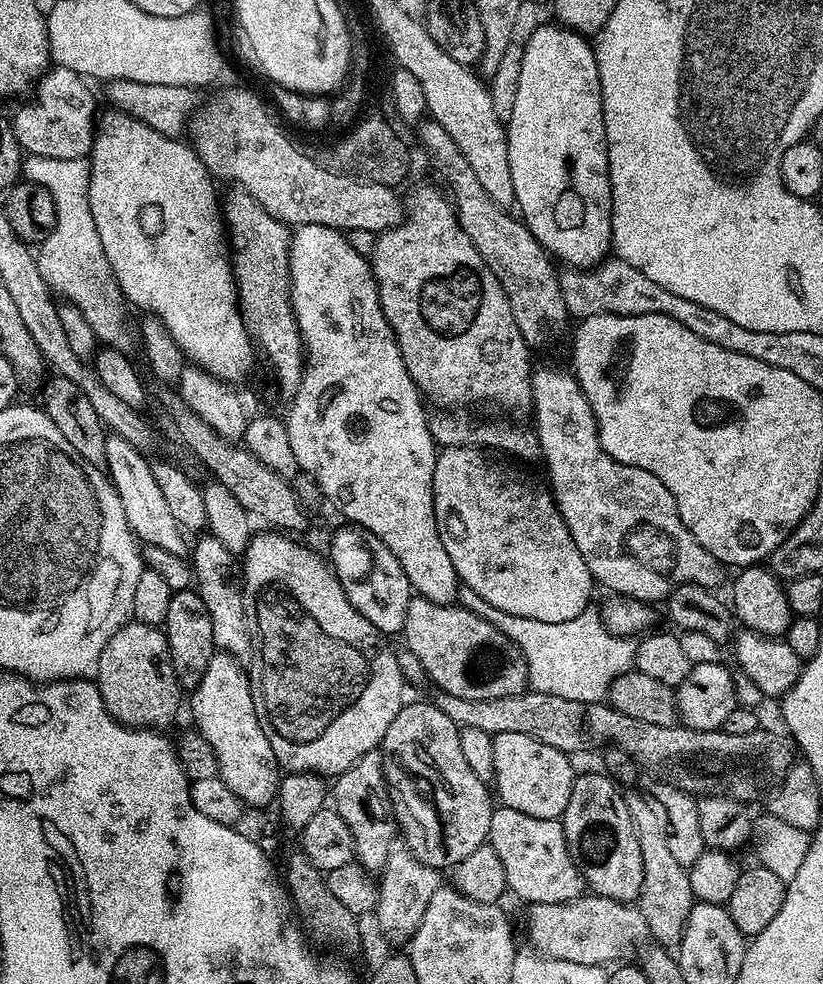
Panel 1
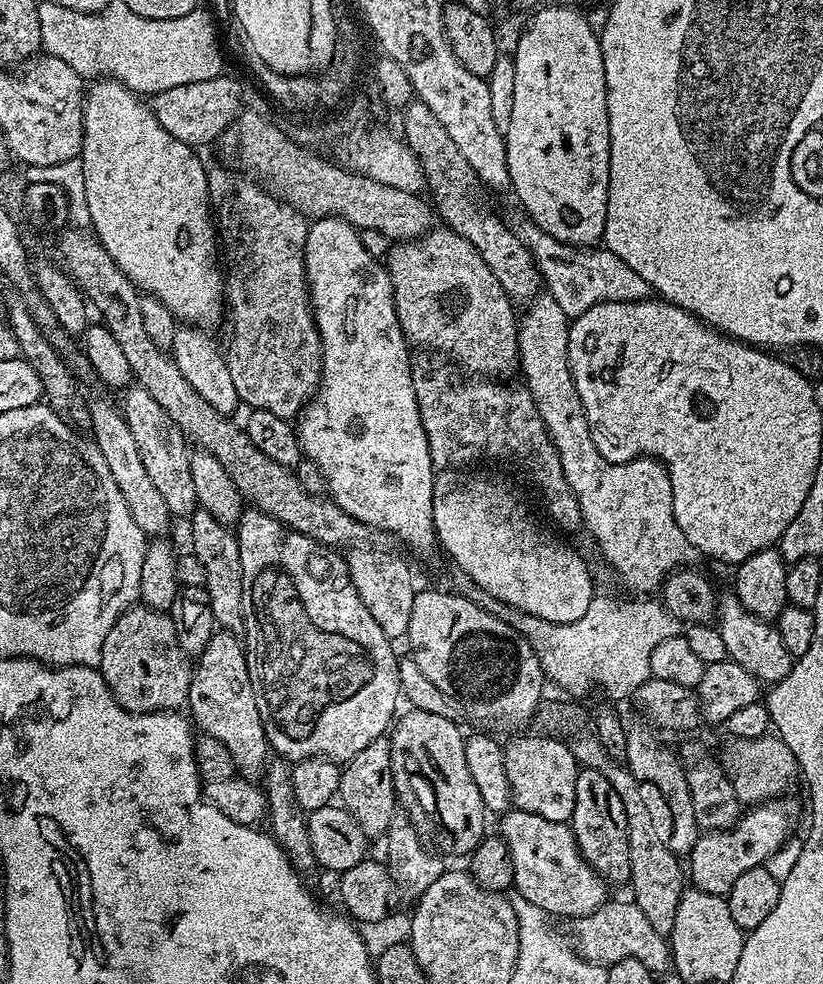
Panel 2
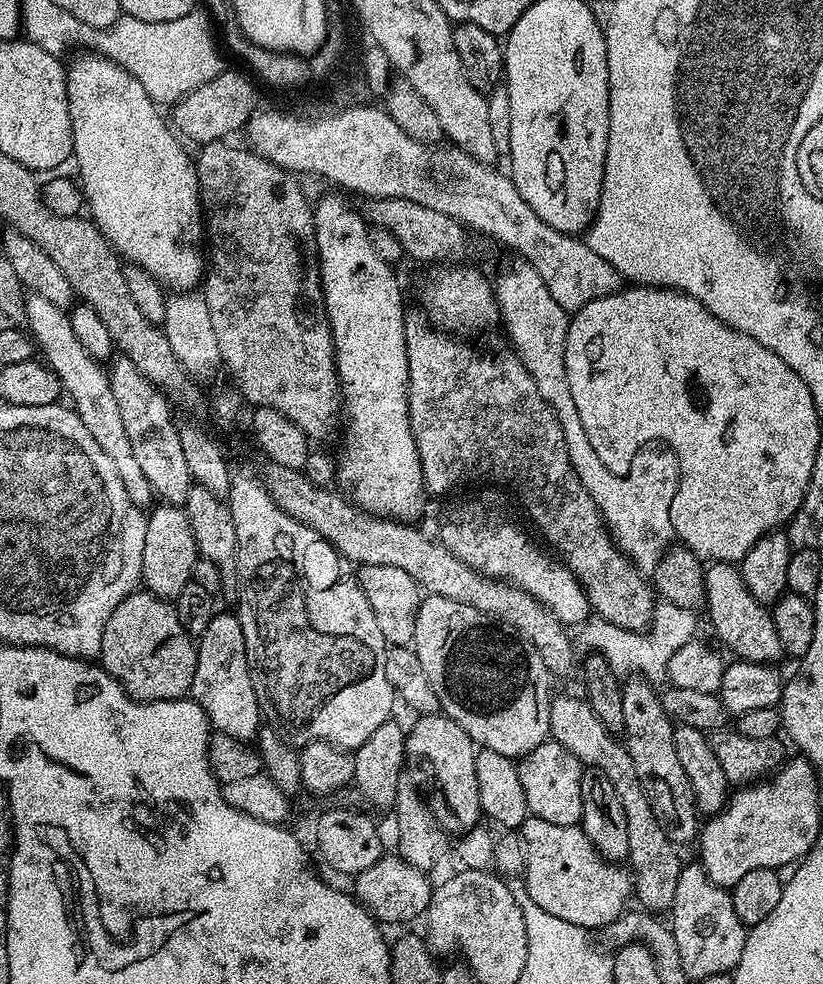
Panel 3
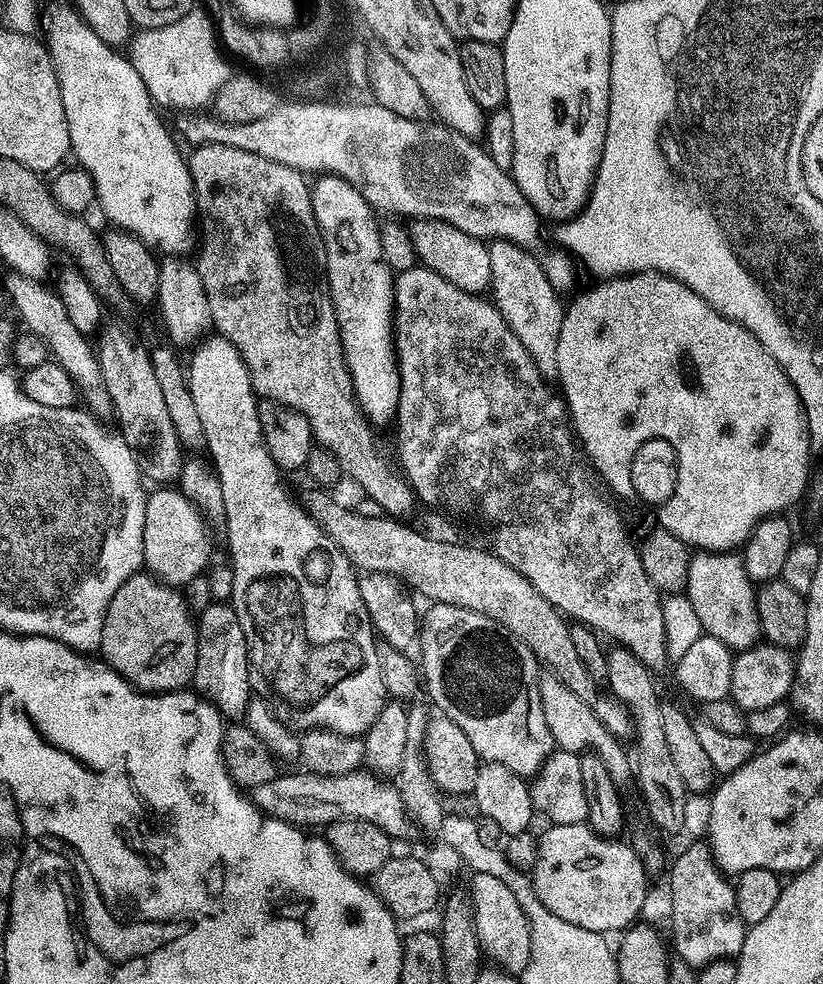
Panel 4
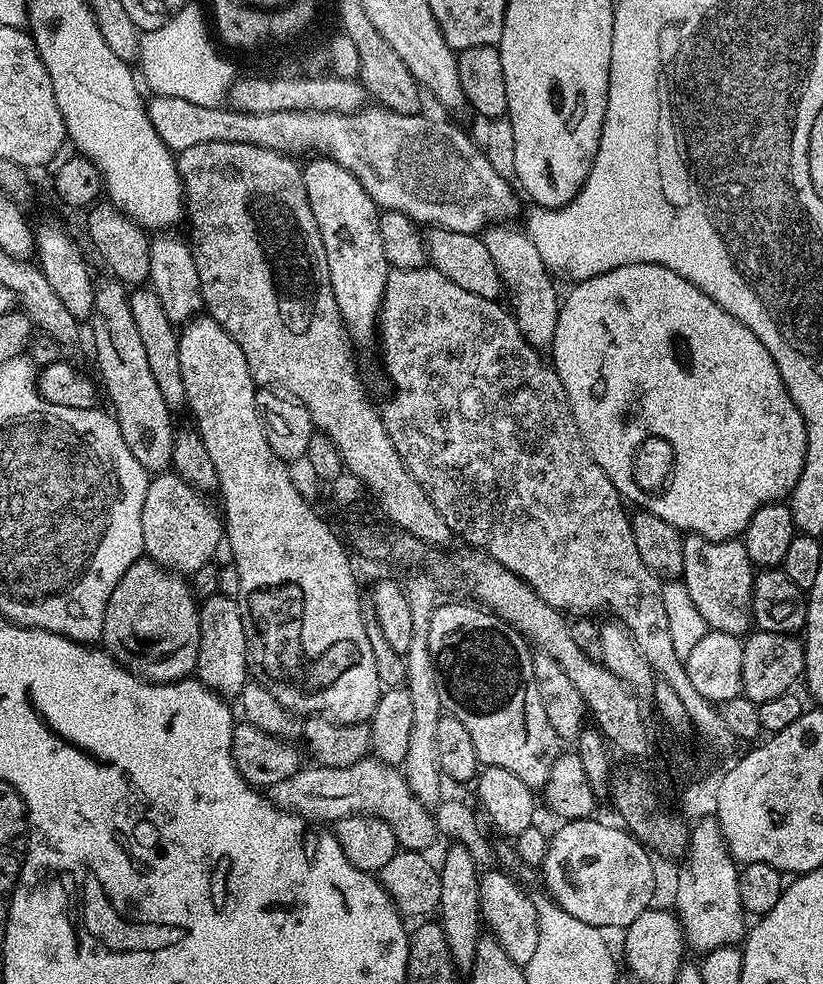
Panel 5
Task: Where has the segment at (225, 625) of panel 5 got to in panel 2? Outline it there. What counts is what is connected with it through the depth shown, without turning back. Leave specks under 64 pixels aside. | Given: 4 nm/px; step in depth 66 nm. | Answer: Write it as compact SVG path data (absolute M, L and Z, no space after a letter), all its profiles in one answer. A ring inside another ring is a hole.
M217 630L213 632L210 642L206 642L206 650L192 669L186 708L200 732L210 734L210 738L218 738L222 746L226 746L237 773L248 778L261 775L270 749L262 718L258 714L258 702L254 702L248 659L244 657L244 646L237 633Z

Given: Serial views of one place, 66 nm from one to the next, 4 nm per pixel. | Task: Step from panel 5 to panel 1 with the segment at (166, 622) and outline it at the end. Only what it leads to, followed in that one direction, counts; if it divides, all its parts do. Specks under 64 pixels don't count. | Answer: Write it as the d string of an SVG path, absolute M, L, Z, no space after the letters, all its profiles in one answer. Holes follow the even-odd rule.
M139 622L123 624L112 635L110 642L106 642L106 650L102 650L102 654L98 658L94 683L96 689L102 694L102 702L106 706L106 710L119 724L125 724L127 728L164 730L180 712L182 689L174 674L174 666L168 653L168 637L155 624Z

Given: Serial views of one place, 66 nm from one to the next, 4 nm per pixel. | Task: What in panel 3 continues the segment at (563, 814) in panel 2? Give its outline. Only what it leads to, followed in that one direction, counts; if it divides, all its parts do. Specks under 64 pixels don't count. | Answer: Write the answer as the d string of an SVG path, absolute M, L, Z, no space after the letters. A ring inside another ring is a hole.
M549 738L519 757L516 769L531 815L554 822L554 826L579 825L582 814L582 765L574 754L570 754L570 750Z

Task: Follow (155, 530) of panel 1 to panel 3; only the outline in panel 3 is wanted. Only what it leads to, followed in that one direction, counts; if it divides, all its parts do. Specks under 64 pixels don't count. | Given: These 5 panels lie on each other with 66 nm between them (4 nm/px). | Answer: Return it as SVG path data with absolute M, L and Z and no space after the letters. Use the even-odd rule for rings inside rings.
M33 295L27 297L25 308L28 319L26 328L39 353L41 350L44 354L43 363L60 379L63 395L72 399L71 407L78 414L82 426L90 430L94 442L98 442L106 458L114 462L118 476L122 478L122 486L126 486L126 494L130 494L130 502L134 502L142 510L147 509L153 503L151 500L154 500L154 493L149 480L146 479L146 473L134 458L134 450L130 446L130 434L126 434L118 410L118 401L114 398L114 390L110 386L109 369L101 361L86 354L82 342L78 342L78 337L74 335L74 326L70 326L70 318L65 309L54 306L54 302L46 302L46 298Z

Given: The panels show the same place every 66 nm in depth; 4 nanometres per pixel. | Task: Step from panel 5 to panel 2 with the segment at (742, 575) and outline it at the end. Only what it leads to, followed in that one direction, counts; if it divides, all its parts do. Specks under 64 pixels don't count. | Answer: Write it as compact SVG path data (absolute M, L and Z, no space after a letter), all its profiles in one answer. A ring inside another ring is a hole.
M735 591L721 595L718 600L718 625L720 624L720 640L724 643L727 659L738 662L742 670L750 670L757 680L765 685L777 684L786 674L790 674L794 658L790 650L782 642L782 634L778 634L775 623L760 620L737 598Z

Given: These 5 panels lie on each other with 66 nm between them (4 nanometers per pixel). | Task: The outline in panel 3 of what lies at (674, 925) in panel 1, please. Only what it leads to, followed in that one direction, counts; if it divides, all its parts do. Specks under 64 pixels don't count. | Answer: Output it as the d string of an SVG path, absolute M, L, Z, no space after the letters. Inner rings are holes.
M576 696L551 697L548 723L551 739L570 750L584 768L602 770L602 774L610 778L614 794L618 794L618 802L622 802L622 814L626 814L626 834L630 834L627 863L635 899L640 899L641 909L653 914L667 913L674 902L674 890L678 890L682 867L682 859L676 853L679 852L677 845L668 840L662 826L658 826L658 818L654 818L646 790L642 790L642 782L638 782L638 770L634 770L634 758L630 758L627 747L602 726L587 700Z

